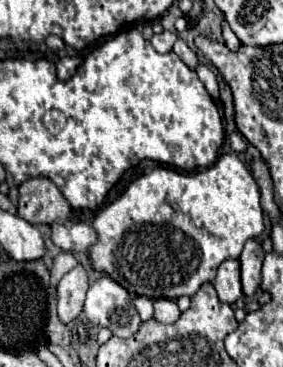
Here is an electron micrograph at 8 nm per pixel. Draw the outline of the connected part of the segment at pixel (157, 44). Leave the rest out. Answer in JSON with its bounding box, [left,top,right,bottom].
[152,31,176,53]

